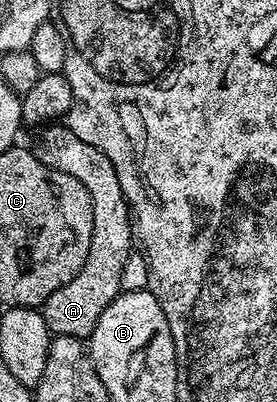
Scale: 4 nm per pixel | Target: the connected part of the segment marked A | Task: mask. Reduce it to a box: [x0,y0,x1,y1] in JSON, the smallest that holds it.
[33,122,133,341]

